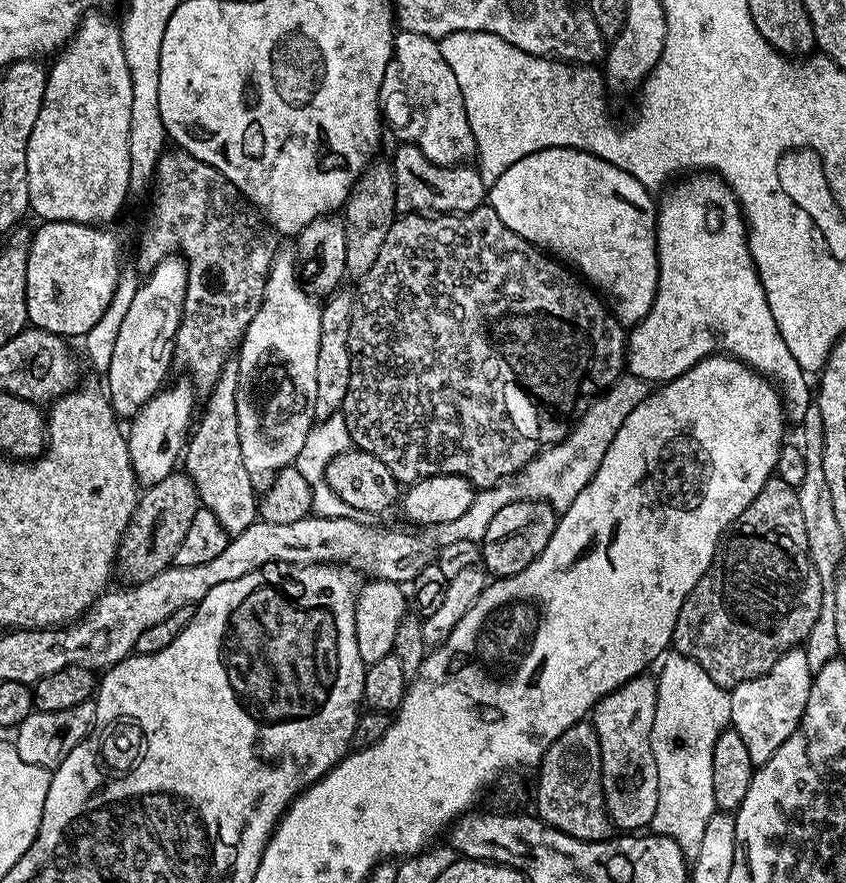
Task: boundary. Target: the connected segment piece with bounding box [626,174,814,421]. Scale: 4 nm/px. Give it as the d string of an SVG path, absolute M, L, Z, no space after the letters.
M692 174L689 180L684 180L681 184L676 184L672 189L669 187L663 193L664 205L659 205L656 213L656 257L660 263L660 273L658 274L658 286L656 287L656 301L650 306L650 310L646 314L646 318L642 318L627 333L626 336L626 368L631 375L637 376L640 380L649 382L663 382L678 378L686 370L690 370L690 366L694 366L699 360L705 360L706 357L713 354L727 354L736 357L742 363L753 368L755 372L772 381L776 385L780 399L784 401L784 411L787 419L800 420L811 409L814 404L813 389L808 389L808 380L806 377L806 369L798 366L798 362L794 362L794 354L790 354L790 350L786 346L786 342L782 338L782 334L778 330L778 326L774 322L774 318L770 314L770 306L766 302L766 296L762 290L762 282L760 275L756 273L756 264L752 260L752 255L748 249L748 237L746 235L746 225L744 223L744 214L740 210L740 204L736 201L736 196L732 189L722 179L721 176L715 174Z

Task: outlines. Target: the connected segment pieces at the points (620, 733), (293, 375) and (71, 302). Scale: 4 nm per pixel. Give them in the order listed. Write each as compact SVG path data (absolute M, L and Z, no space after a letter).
M648 674L635 676L632 680L627 680L621 688L616 688L610 694L606 694L596 703L595 708L590 713L590 722L596 728L596 733L600 739L601 748L601 782L604 791L604 806L608 809L608 818L613 825L616 824L620 830L644 830L651 825L654 818L654 810L658 806L658 766L654 762L654 754L650 746L650 730L654 726L654 706L656 705L656 681Z
M277 251L272 258L272 268L268 271L262 306L258 306L258 314L254 314L244 339L238 345L238 390L236 391L238 442L242 442L242 462L246 462L250 482L260 494L268 489L276 473L295 465L298 454L302 450L302 442L306 442L316 420L314 398L318 398L318 394L315 372L318 363L318 326L321 305L309 295L306 288L304 293L303 286L305 288L298 275L297 257L293 253L291 256L288 252Z
M69 220L44 222L35 229L32 245L26 262L26 310L28 322L33 328L41 328L50 334L63 338L83 338L89 330L106 314L110 298L122 271L120 265L120 244L116 236L104 226L72 224Z

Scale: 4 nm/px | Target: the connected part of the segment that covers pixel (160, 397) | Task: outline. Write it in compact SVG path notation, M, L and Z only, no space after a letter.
M183 383L176 384L173 388L165 387L157 392L156 396L140 409L140 413L131 421L132 429L127 429L126 432L132 469L138 474L152 472L153 481L166 478L169 472L177 467L190 439L190 429L194 424L194 416L192 418L194 388L191 383Z

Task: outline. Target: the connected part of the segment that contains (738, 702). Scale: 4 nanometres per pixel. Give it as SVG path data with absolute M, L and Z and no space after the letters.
M797 646L789 652L783 652L765 676L747 680L731 689L731 727L742 734L742 741L755 766L774 758L774 750L778 750L778 746L782 746L782 742L786 742L786 738L794 734L806 710L806 698L810 698L814 668L813 665L808 665L808 656L804 650Z

